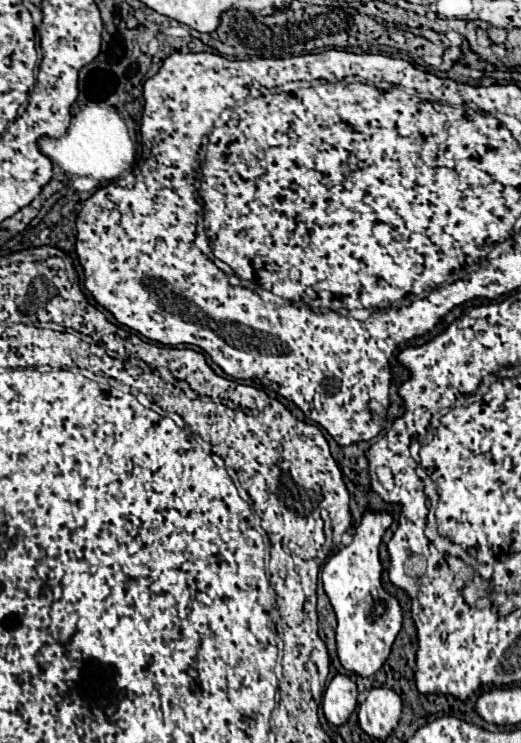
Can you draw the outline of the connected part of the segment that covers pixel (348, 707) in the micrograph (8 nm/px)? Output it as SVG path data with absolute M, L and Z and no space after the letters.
M336 675L322 697L322 709L326 721L332 727L344 725L352 715L352 711L356 709L356 697L358 697L356 683L350 681L350 677L346 675Z

